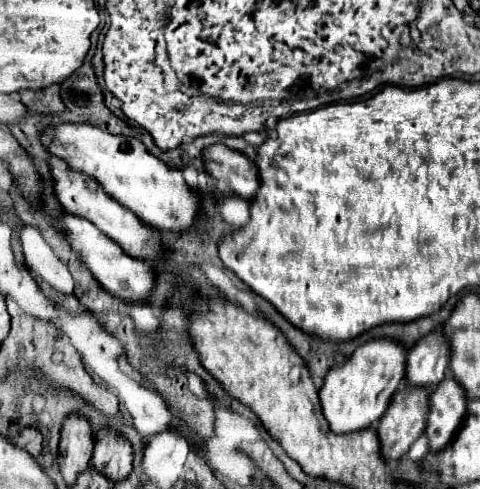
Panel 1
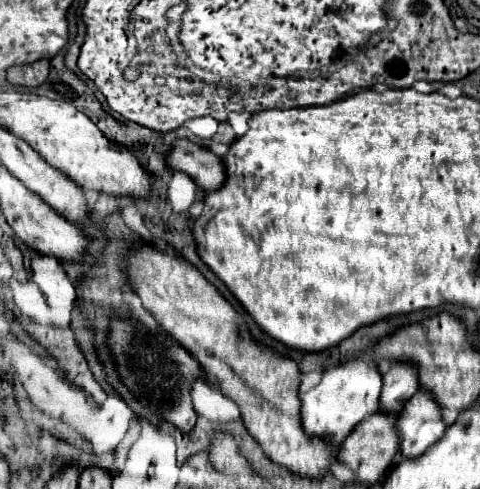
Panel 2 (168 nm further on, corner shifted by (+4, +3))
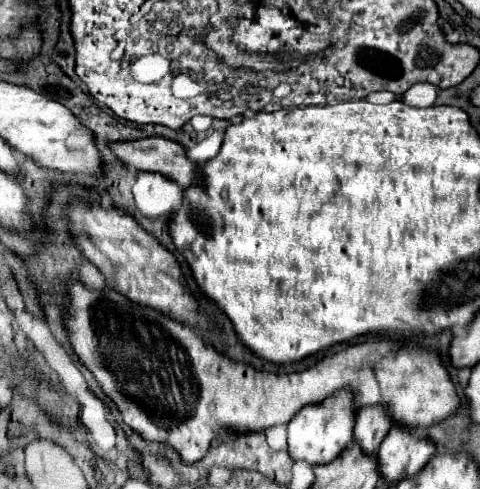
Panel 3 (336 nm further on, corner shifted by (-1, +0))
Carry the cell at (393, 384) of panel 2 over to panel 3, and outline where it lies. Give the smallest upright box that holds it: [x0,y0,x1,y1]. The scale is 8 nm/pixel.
[354,406,392,454]

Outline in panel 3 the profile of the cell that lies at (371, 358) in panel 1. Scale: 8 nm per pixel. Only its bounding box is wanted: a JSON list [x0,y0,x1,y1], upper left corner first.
[288,390,356,464]

